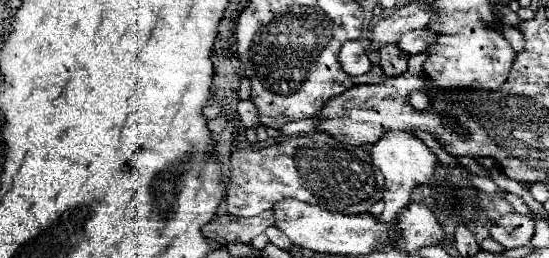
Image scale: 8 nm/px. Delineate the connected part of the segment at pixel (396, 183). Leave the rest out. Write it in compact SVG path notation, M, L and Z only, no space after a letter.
M405 131L385 133L371 147L371 159L381 169L381 173L385 175L385 191L383 191L385 211L381 213L383 221L389 221L389 219L395 217L395 213L403 211L403 207L409 203L411 189L417 187L417 185L433 183L435 181L435 173L439 169L439 161L429 151L429 147L421 139L417 139L417 137L413 137L411 133L405 133Z

